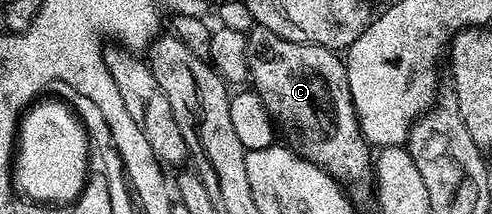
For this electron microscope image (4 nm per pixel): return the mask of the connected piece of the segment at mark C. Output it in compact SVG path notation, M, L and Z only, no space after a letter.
M255 25L246 34L246 58L250 72L249 84L253 92L258 94L262 105L270 112L271 118L278 123L283 121L290 129L298 129L302 136L301 156L335 177L343 186L351 187L350 185L358 185L361 181L371 180L372 149L358 126L358 116L348 91L345 60L335 50L319 45L301 45L276 35L276 31Z

